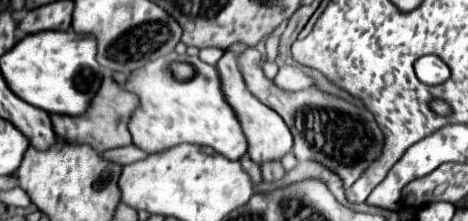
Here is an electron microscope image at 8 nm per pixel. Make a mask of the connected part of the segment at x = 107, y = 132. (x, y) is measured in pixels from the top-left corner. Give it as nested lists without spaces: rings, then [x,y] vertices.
[[[109,74],[103,78],[103,84],[95,96],[95,100],[91,102],[91,108],[87,110],[85,116],[65,116],[65,114],[51,114],[53,120],[53,128],[57,132],[59,138],[63,140],[71,140],[77,144],[89,144],[99,152],[111,150],[111,148],[119,148],[119,146],[129,146],[133,144],[131,140],[131,132],[129,132],[129,118],[135,112],[135,108],[139,106],[139,98],[135,94],[131,94],[129,90],[125,90],[123,86],[119,86]]]

